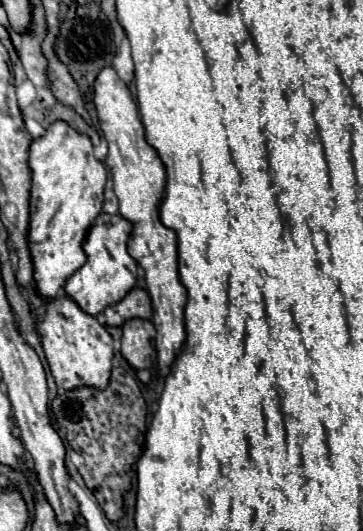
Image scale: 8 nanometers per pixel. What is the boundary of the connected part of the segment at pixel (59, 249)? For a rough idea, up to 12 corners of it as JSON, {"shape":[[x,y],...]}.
{"shape":[[90,139],[32,141],[28,251],[44,301],[84,265],[104,201]]}

